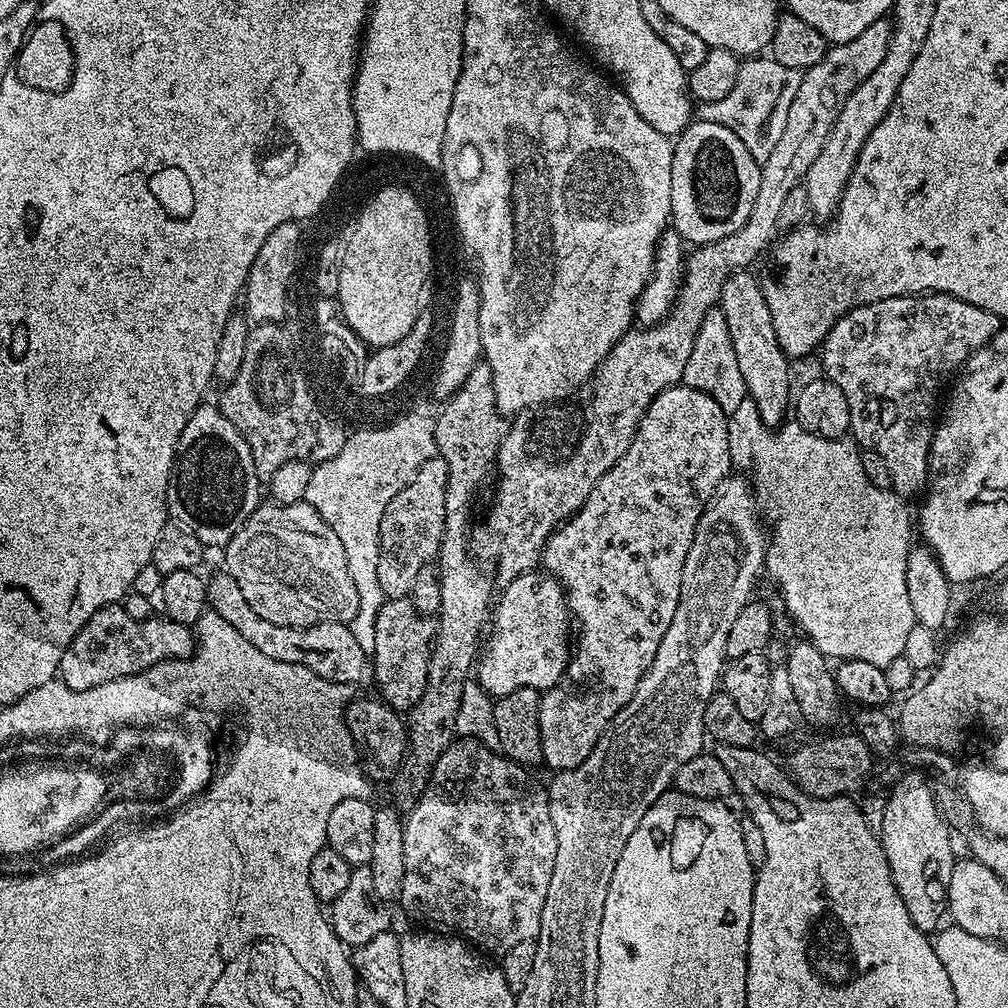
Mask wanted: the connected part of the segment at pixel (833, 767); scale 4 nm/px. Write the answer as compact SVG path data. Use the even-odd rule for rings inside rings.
M828 736L825 740L812 740L804 744L792 757L787 767L790 775L796 781L797 788L808 796L818 796L828 800L831 796L847 797L848 792L856 792L864 784L868 771L872 768L874 757L861 736Z

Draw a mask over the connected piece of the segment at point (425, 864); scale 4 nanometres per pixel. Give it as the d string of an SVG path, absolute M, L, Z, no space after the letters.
M519 688L514 694L499 697L493 703L494 722L497 724L497 742L504 748L510 761L495 753L491 747L483 745L474 738L457 737L443 752L438 763L434 766L431 780L423 791L422 798L415 804L412 811L407 813L404 823L403 849L405 851L406 871L402 884L402 894L398 901L410 915L430 922L442 924L453 933L459 934L465 941L471 942L485 953L502 954L510 950L510 946L518 946L521 942L535 940L540 934L542 922L542 906L546 906L546 890L550 890L550 874L554 874L554 859L557 857L557 831L554 830L553 819L547 791L518 764L540 764L543 761L542 734L540 733L540 698L541 693L535 688Z

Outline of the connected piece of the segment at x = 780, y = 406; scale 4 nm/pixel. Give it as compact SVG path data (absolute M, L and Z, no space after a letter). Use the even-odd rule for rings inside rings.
M751 271L735 272L722 286L720 308L729 326L730 342L733 343L734 355L745 382L747 399L758 406L758 418L769 426L785 423L790 412L790 401L793 389L788 389L789 357L780 348L778 338L774 334L774 322L770 318L770 308L764 297L761 281L751 276Z

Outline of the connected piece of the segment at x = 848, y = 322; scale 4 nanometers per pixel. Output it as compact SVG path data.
M926 292L919 296L895 296L879 300L873 304L863 304L861 308L852 308L846 315L841 316L840 321L828 331L828 337L822 345L824 352L823 375L846 394L846 406L850 406L850 436L861 449L873 452L882 457L886 462L886 470L890 470L892 479L891 491L901 498L908 496L919 497L930 484L930 453L932 450L932 433L938 420L938 400L936 404L936 391L947 385L963 369L968 361L980 348L984 348L995 338L1002 327L1000 317L990 314L990 310L982 310L970 302L962 302L962 298L954 298L945 292Z

